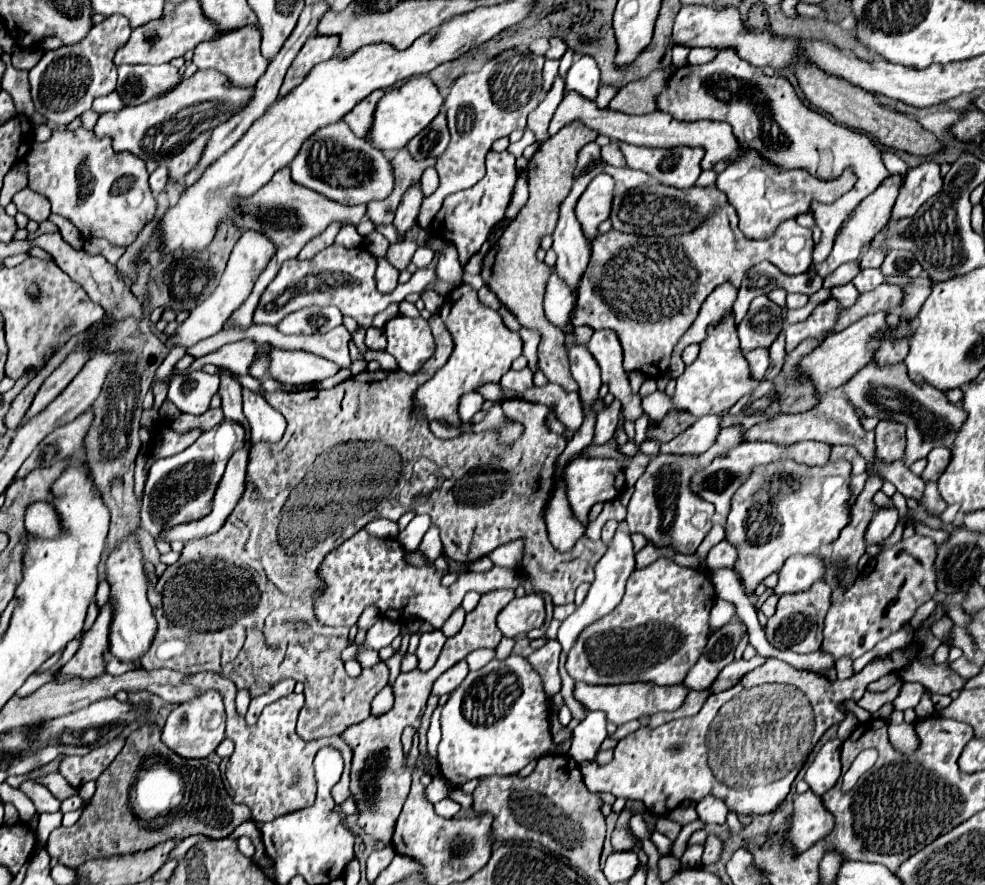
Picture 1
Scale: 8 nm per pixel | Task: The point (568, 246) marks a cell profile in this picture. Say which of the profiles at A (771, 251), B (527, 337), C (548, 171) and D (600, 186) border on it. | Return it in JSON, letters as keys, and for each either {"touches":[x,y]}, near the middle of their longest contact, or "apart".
{"A":{"touches":[584,269]},"B":"apart","C":{"touches":[559,206]},"D":{"touches":[577,202]}}

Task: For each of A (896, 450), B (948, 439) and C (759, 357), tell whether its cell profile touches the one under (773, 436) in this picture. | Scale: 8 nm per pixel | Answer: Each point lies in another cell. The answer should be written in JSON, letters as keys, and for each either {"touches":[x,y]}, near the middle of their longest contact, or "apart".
{"A":{"touches":[874,447]},"B":{"touches":[850,401]},"C":"apart"}

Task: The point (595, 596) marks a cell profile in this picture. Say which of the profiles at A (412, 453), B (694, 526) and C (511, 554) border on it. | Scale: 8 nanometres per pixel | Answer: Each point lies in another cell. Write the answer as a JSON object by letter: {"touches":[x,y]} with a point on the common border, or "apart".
{"A":{"touches":[596,563]},"B":{"touches":[626,529]},"C":"apart"}

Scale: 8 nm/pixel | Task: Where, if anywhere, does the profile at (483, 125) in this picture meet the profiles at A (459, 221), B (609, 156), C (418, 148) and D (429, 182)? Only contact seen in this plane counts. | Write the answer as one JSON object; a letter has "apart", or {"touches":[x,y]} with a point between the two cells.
{"A":{"touches":[461,190]},"B":"apart","C":{"touches":[447,129]},"D":{"touches":[438,182]}}

